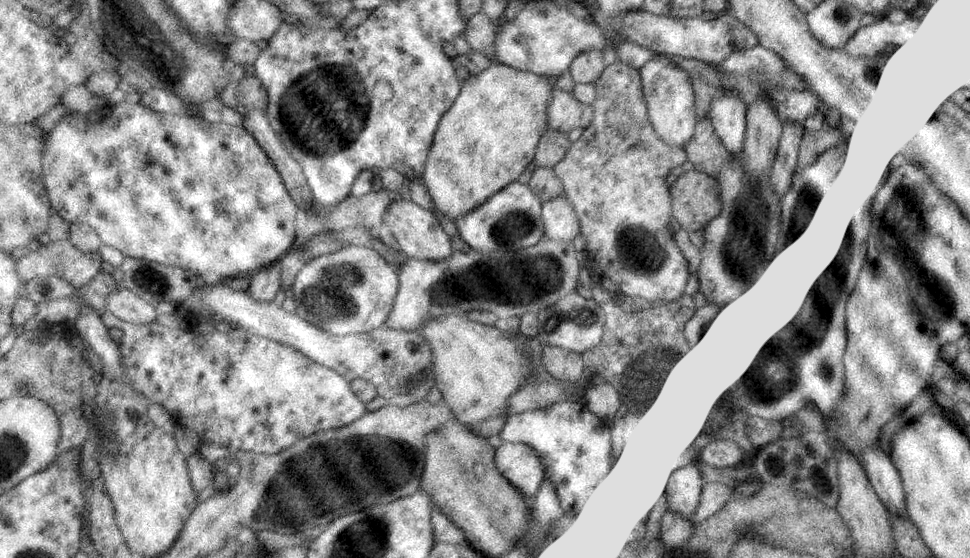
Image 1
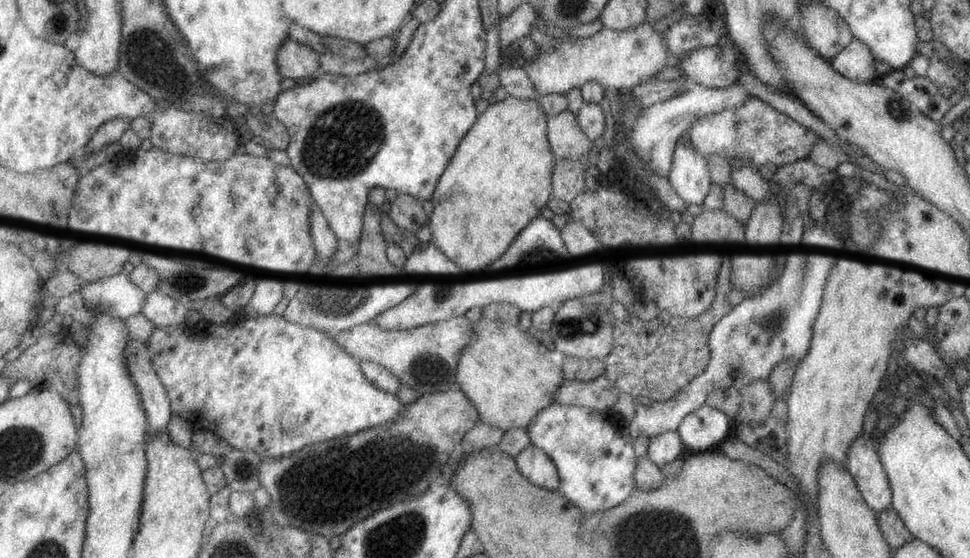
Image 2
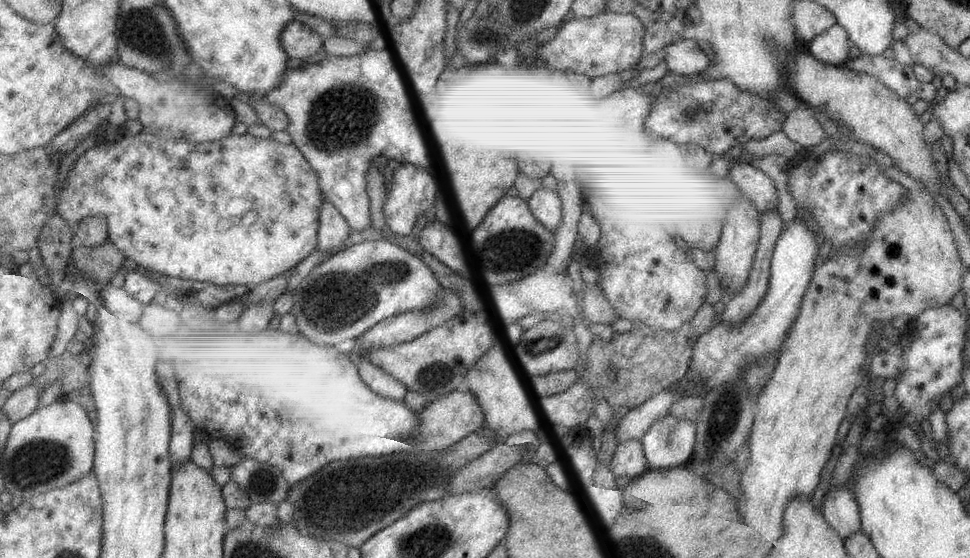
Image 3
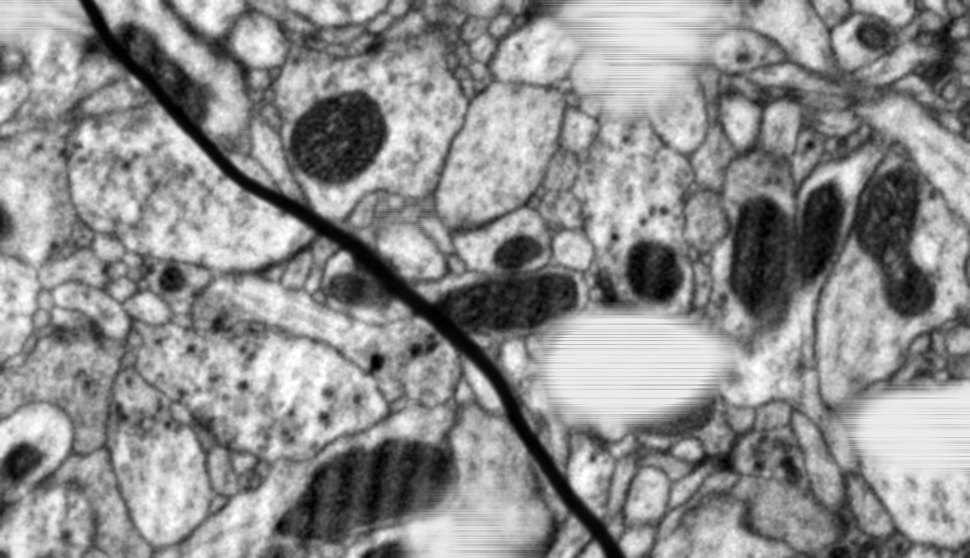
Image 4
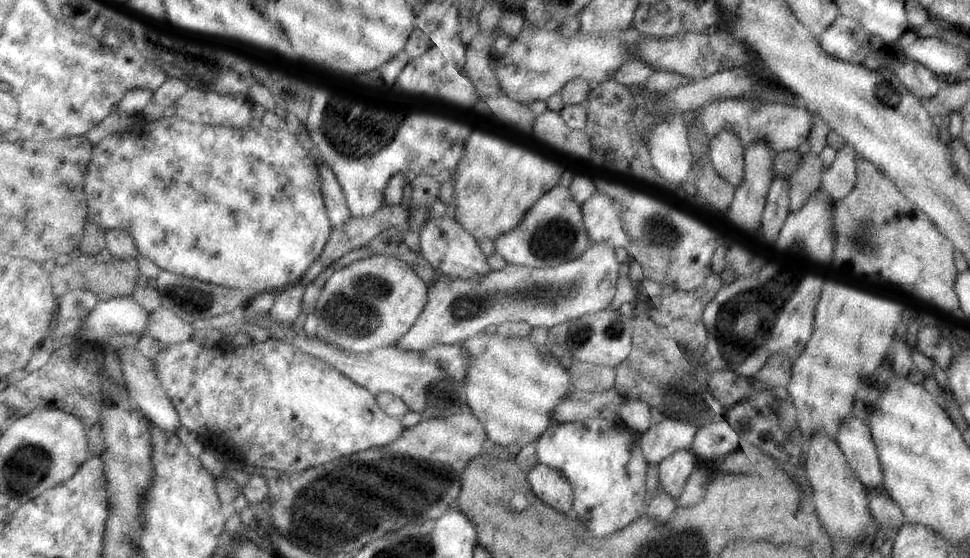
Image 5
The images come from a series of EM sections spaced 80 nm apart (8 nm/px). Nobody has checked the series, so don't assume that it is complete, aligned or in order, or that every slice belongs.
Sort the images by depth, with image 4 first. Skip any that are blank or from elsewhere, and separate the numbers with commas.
4, 1, 5, 2, 3

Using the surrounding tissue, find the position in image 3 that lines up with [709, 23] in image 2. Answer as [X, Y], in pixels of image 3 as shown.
[684, 11]

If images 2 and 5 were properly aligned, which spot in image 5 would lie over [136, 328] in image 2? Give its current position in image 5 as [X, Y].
[148, 347]

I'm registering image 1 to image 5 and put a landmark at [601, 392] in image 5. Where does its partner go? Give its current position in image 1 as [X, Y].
[570, 379]

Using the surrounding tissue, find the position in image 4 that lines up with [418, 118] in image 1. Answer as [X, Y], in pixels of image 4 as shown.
[428, 142]

